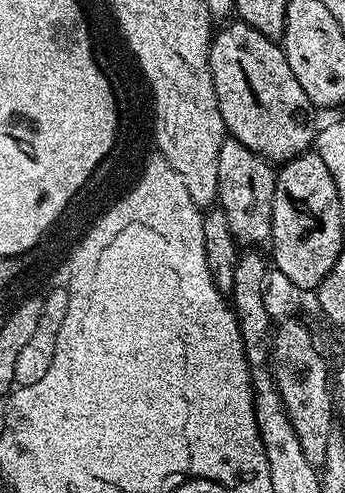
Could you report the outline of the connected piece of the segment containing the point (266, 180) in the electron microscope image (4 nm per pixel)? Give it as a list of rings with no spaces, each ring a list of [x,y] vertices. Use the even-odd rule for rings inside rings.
[[[232,137],[223,138],[216,161],[216,173],[218,174],[218,198],[217,206],[221,207],[222,213],[228,223],[228,229],[235,244],[245,246],[250,249],[261,248],[269,244],[270,234],[272,233],[272,197],[274,196],[274,176],[275,168],[267,160],[261,159],[260,156]]]

